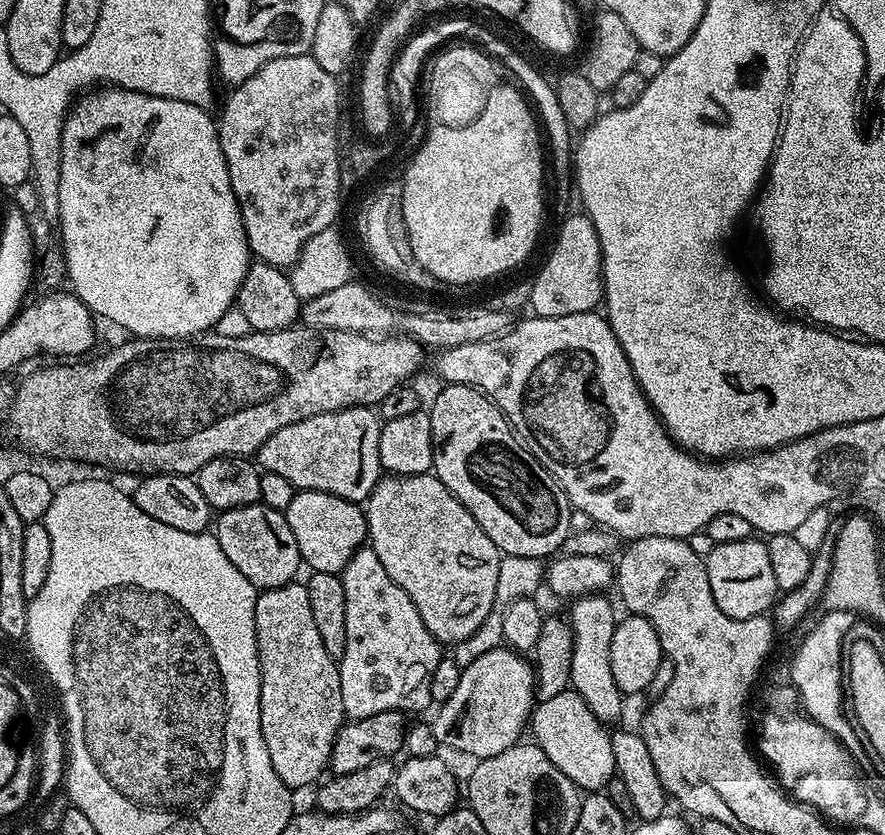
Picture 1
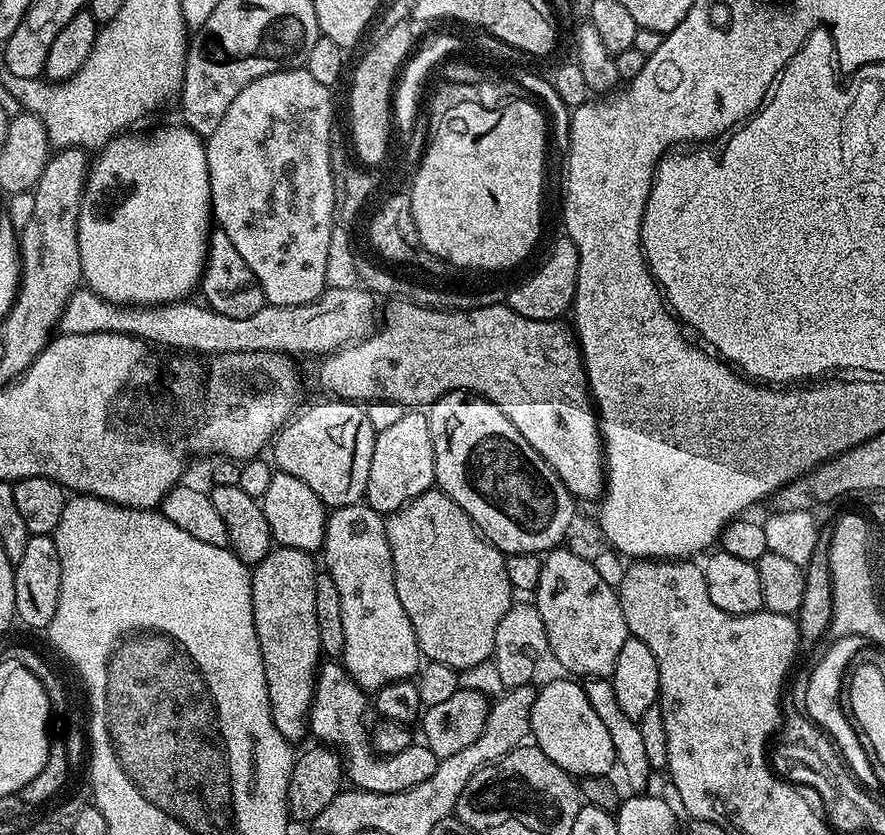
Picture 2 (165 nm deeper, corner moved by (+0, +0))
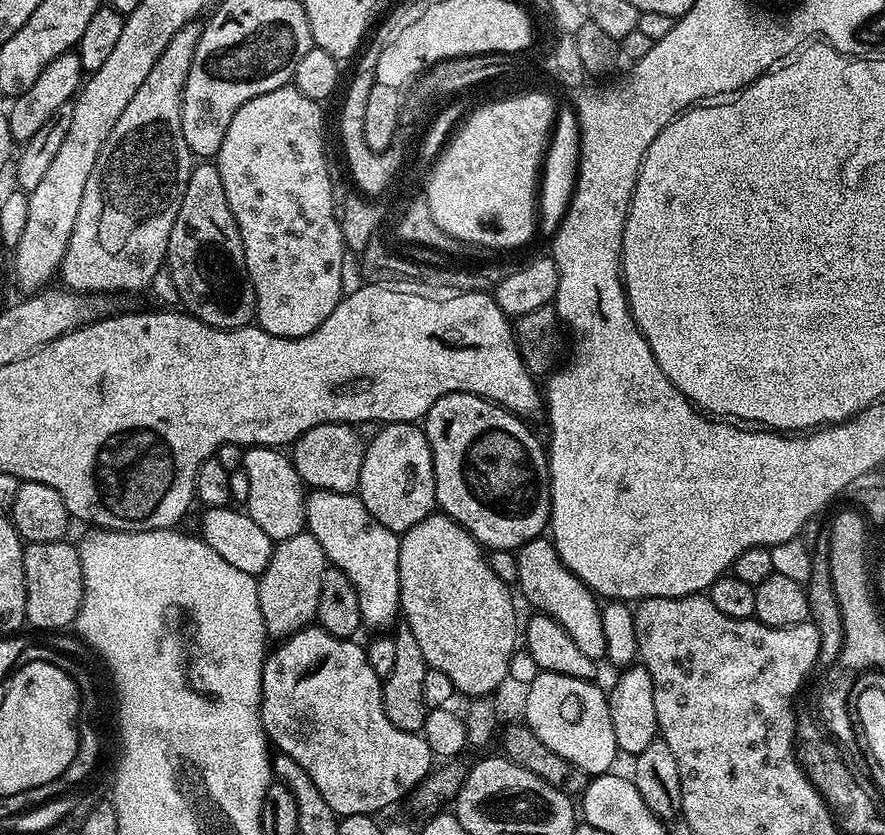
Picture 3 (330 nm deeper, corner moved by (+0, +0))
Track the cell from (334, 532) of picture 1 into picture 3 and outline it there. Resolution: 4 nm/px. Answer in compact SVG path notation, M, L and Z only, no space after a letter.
M252 446L242 456L242 470L246 478L250 478L246 511L273 542L294 538L294 534L303 532L306 528L304 519L306 485L291 459L280 452L283 451L272 446Z

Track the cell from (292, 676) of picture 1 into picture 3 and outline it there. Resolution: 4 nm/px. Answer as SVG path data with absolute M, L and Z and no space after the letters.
M307 530L294 534L294 538L279 541L273 547L270 562L258 578L258 604L262 606L262 618L269 637L290 637L298 630L309 627L315 621L318 610L318 594L322 594L322 574L329 566L322 546L318 546L318 538L311 536Z

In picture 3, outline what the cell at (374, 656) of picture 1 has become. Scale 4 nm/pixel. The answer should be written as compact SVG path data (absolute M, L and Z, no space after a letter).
M321 488L309 491L304 502L304 519L306 530L311 536L318 538L318 546L322 546L329 565L342 570L346 578L350 578L354 590L358 590L358 606L362 610L364 624L376 628L372 630L388 630L388 627L391 629L397 623L395 620L401 615L398 574L400 536L386 526L382 526L382 522L378 522L378 518L374 518L370 510L366 510L359 495L351 492L327 492Z

